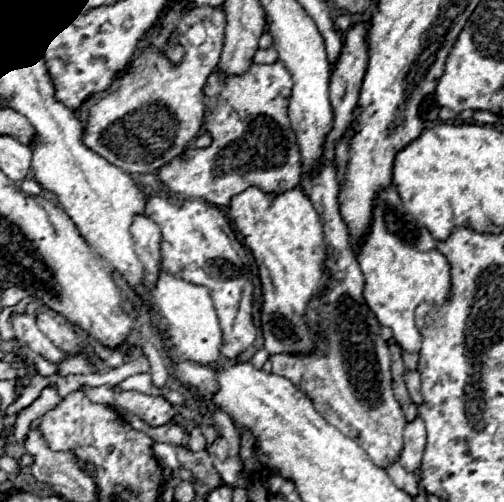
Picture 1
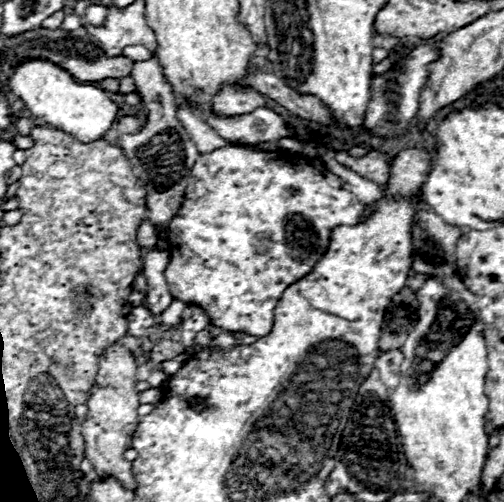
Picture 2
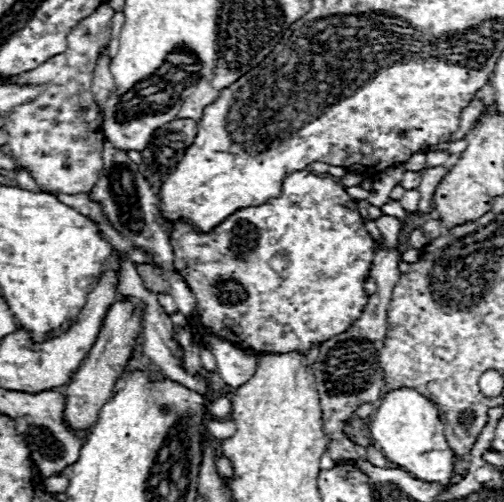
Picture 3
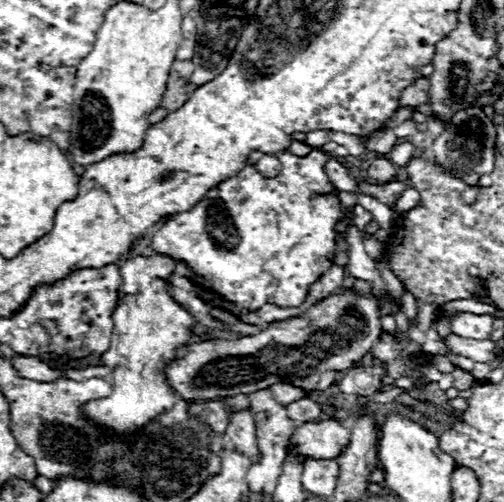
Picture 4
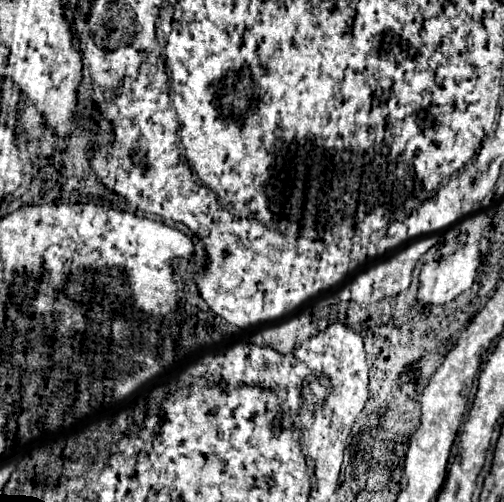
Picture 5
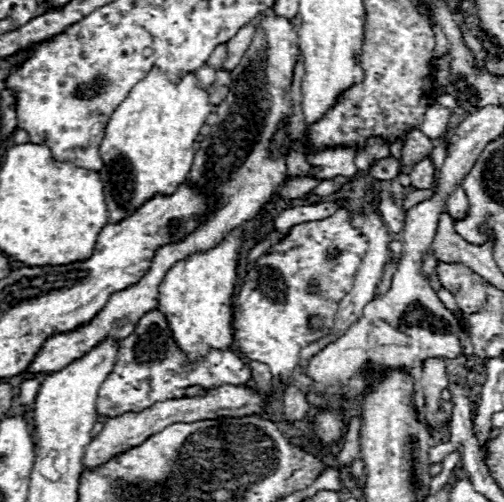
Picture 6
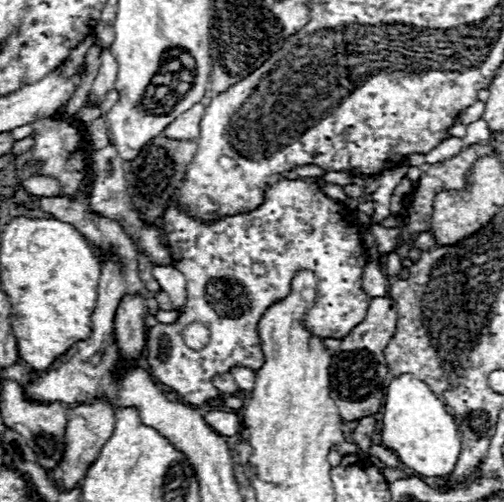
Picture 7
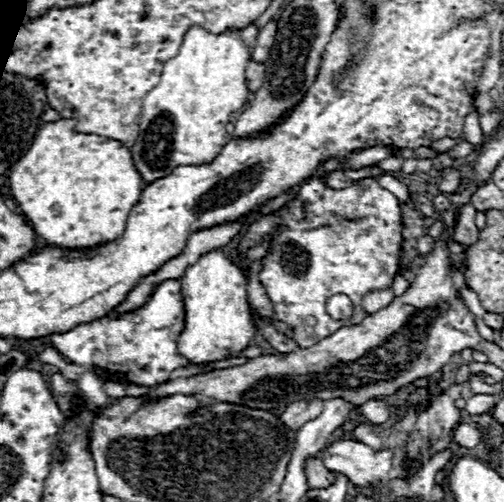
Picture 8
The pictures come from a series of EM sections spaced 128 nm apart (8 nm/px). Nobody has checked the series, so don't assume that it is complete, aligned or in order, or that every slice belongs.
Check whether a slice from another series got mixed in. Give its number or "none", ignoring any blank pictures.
5

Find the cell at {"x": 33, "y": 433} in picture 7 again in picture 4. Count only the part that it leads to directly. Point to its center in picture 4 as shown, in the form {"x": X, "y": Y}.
{"x": 169, "y": 462}

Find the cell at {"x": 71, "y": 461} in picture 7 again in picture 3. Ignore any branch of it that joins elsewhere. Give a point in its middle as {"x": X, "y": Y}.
{"x": 91, "y": 387}

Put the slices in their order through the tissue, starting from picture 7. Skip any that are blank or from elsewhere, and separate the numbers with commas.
7, 3, 2, 4, 8, 6, 1

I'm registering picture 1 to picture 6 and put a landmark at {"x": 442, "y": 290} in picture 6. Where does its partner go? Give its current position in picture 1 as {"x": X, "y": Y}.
{"x": 103, "y": 384}

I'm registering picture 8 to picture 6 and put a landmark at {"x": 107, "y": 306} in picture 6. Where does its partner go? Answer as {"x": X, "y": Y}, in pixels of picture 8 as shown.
{"x": 135, "y": 279}

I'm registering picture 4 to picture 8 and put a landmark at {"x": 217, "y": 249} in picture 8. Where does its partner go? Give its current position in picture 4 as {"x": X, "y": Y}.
{"x": 155, "y": 238}

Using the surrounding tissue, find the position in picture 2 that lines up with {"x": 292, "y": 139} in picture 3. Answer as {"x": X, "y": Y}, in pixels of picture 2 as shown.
{"x": 293, "y": 355}

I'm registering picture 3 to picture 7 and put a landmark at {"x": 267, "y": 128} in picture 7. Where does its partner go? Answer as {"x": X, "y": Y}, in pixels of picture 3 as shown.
{"x": 268, "y": 119}

